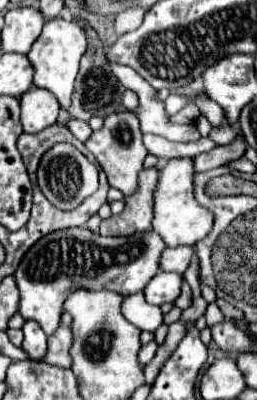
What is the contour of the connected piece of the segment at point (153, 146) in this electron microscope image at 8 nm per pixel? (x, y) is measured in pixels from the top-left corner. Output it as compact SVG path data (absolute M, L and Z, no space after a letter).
M144 134L144 146L148 148L150 154L170 160L170 158L182 158L182 156L194 158L202 152L208 152L214 146L214 142L208 138L200 138L198 142L192 142L192 144L174 144L162 136Z

